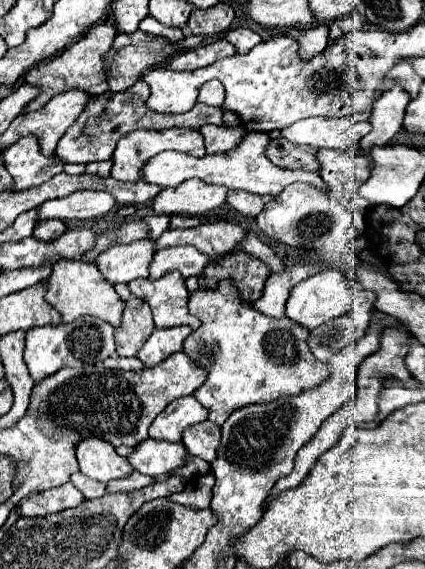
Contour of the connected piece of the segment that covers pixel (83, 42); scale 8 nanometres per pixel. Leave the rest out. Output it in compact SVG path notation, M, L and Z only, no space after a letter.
M94 25L92 29L88 29L88 33L84 37L80 37L76 43L72 43L58 57L34 65L24 75L24 81L38 87L40 93L38 93L38 97L34 97L34 101L30 101L24 107L24 113L42 109L42 105L46 105L54 95L70 91L70 89L80 89L92 97L106 93L108 85L106 85L106 75L104 75L104 53L110 49L114 35L116 35L116 29L112 25Z

